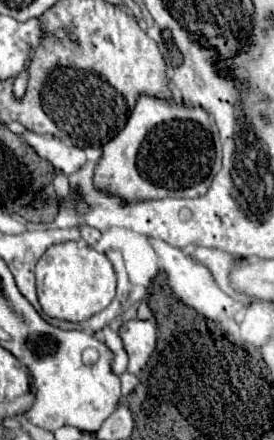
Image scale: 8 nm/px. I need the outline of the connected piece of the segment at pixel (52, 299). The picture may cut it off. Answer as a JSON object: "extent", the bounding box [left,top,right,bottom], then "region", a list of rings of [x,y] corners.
{"extent":[36,241,116,321],"region":[[[82,241],[48,247],[36,265],[36,287],[42,311],[64,321],[84,321],[106,309],[116,295],[116,273],[110,259]]]}

